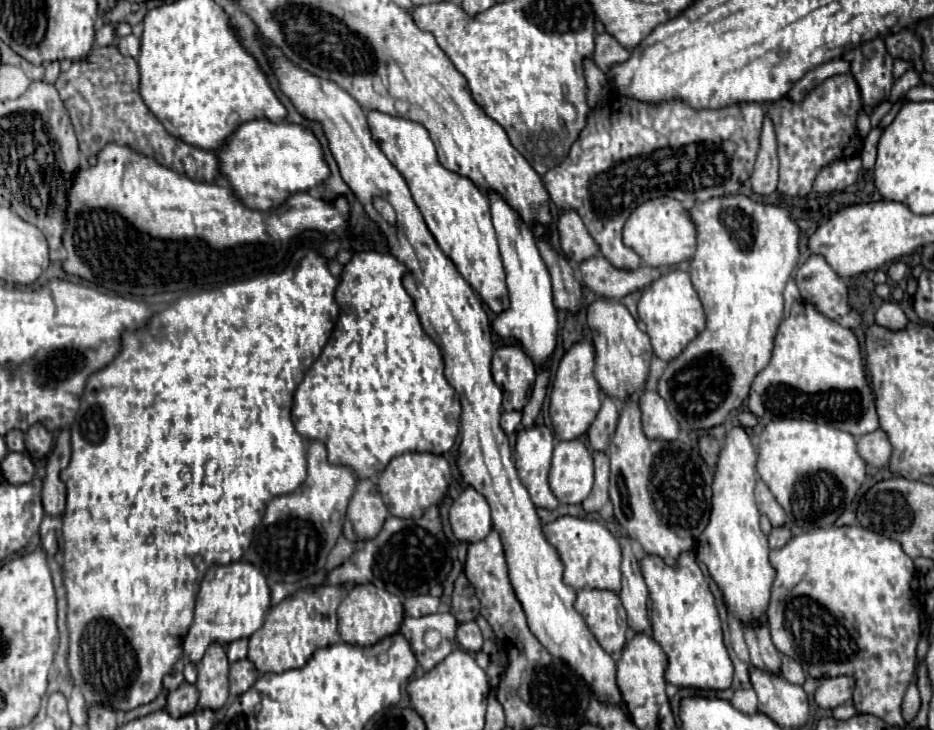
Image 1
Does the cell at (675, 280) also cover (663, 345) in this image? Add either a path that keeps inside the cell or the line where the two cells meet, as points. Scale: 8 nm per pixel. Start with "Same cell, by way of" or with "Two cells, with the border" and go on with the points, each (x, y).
Same cell, by way of (668, 348)

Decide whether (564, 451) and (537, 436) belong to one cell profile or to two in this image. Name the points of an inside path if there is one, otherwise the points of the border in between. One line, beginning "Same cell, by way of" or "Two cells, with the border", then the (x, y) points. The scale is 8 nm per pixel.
Two cells, with the border (556, 440), (553, 452), (553, 466), (551, 466), (548, 481), (552, 493), (558, 498), (559, 504)

